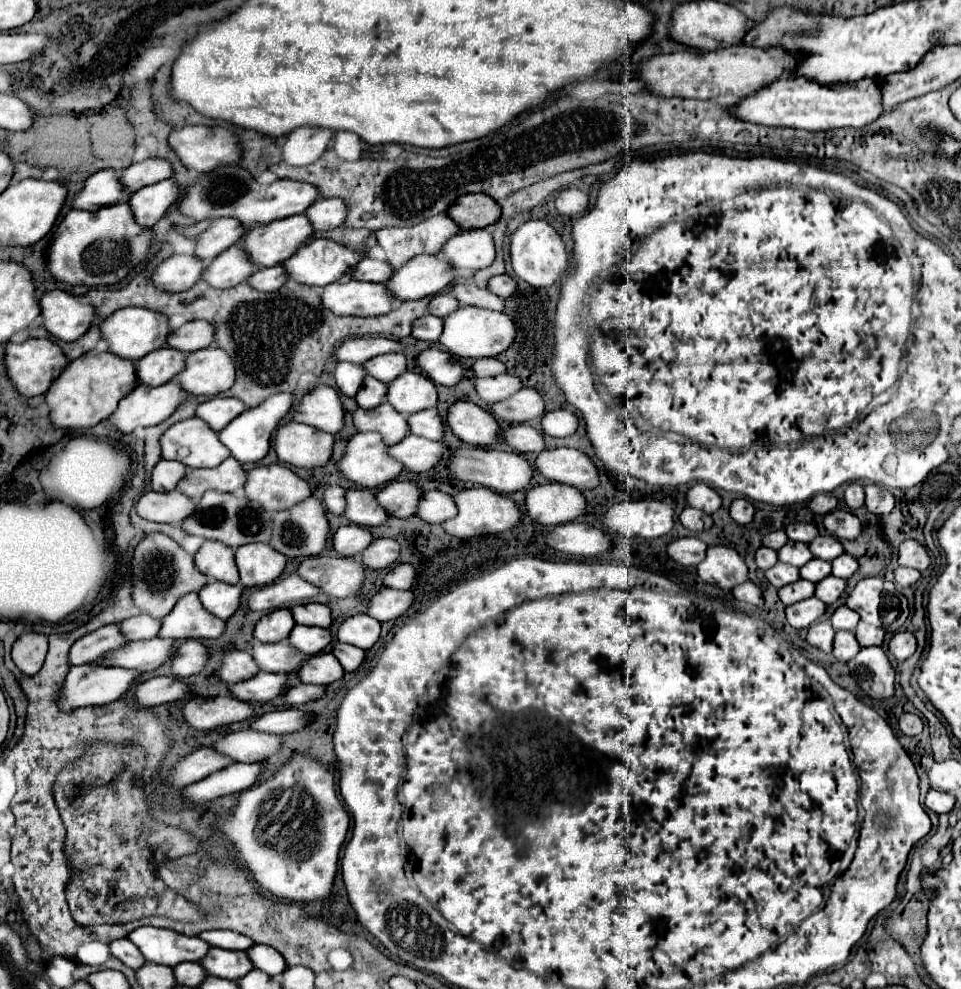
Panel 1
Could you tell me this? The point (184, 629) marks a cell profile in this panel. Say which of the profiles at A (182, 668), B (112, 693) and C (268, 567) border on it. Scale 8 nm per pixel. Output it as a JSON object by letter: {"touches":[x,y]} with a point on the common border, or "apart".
{"A":{"touches":[194,638]},"B":"apart","C":"apart"}

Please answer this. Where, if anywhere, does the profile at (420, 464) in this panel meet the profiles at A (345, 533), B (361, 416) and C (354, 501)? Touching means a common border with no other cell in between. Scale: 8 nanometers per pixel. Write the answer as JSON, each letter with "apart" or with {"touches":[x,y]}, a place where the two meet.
{"A":"apart","B":{"touches":[400,441]},"C":"apart"}

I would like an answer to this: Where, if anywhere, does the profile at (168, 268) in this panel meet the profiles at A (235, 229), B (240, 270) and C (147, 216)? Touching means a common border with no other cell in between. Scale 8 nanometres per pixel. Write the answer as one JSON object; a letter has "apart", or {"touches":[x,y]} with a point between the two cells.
{"A":{"touches":[199,259]},"B":{"touches":[204,271]},"C":"apart"}

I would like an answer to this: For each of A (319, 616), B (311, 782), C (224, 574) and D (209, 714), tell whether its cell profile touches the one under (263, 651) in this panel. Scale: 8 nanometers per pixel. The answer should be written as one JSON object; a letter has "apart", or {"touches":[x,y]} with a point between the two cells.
{"A":"apart","B":"apart","C":"apart","D":"apart"}

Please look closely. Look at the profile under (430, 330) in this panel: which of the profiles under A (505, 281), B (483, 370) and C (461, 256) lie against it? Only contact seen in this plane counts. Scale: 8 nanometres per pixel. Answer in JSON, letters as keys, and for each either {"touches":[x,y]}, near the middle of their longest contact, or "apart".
{"A":"apart","B":"apart","C":"apart"}

